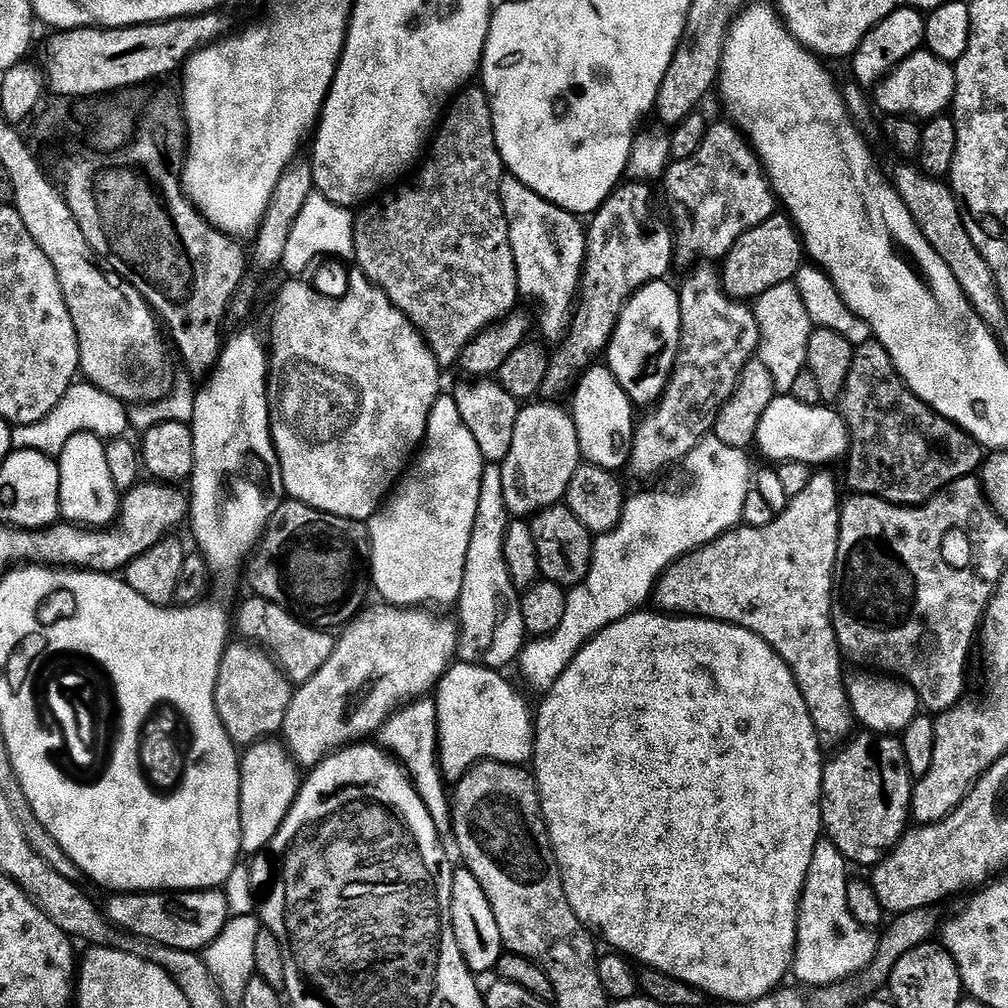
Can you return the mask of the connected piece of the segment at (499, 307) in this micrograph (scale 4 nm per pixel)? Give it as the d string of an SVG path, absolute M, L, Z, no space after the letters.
M465 87L463 90L457 92L451 103L447 105L447 108L449 107L448 112L446 108L446 115L443 117L442 123L439 125L438 131L435 133L434 139L427 149L426 159L423 161L423 164L425 163L424 169L417 174L416 181L413 184L406 185L401 192L389 191L387 194L381 195L375 202L361 207L355 213L352 226L354 250L356 251L354 257L355 267L364 273L364 277L374 287L384 292L386 298L404 315L404 319L416 329L420 339L424 341L428 351L432 353L432 359L444 370L448 370L451 364L453 367L459 361L460 355L470 346L473 340L487 333L493 326L507 321L509 319L507 316L515 310L516 300L518 301L518 297L520 296L520 283L516 277L516 263L514 262L512 247L510 246L508 219L504 213L504 203L500 197L500 184L504 181L506 169L504 159L500 157L500 151L496 145L492 107L483 87L471 87Z

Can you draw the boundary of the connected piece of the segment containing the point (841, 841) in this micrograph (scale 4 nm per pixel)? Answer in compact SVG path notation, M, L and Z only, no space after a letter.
M892 734L853 735L833 760L824 765L824 790L820 802L822 828L827 839L843 855L856 864L875 866L896 847L910 824L914 777L908 768L903 739Z

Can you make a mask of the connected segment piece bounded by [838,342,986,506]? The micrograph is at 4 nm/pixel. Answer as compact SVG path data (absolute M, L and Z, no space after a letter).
M869 342L866 344L855 345L856 353L852 359L850 366L850 378L846 378L846 386L844 392L840 395L838 401L838 411L844 417L845 426L848 427L848 436L851 444L848 447L846 455L846 463L848 462L848 484L852 487L853 493L861 496L876 496L880 500L885 500L891 504L901 506L919 506L928 503L941 492L951 488L954 482L958 482L967 476L977 475L981 471L982 465L986 459L985 449L976 441L969 432L964 432L957 424L953 424L944 416L939 416L932 407L926 402L922 402L913 392L910 391L904 379L900 376L900 372L894 366L894 362L890 358L890 354L879 342Z

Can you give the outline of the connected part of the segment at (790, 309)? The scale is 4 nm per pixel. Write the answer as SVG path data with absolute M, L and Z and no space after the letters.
M795 281L780 283L757 297L754 311L761 337L758 358L775 378L777 393L791 393L795 379L807 367L806 351L814 327Z

